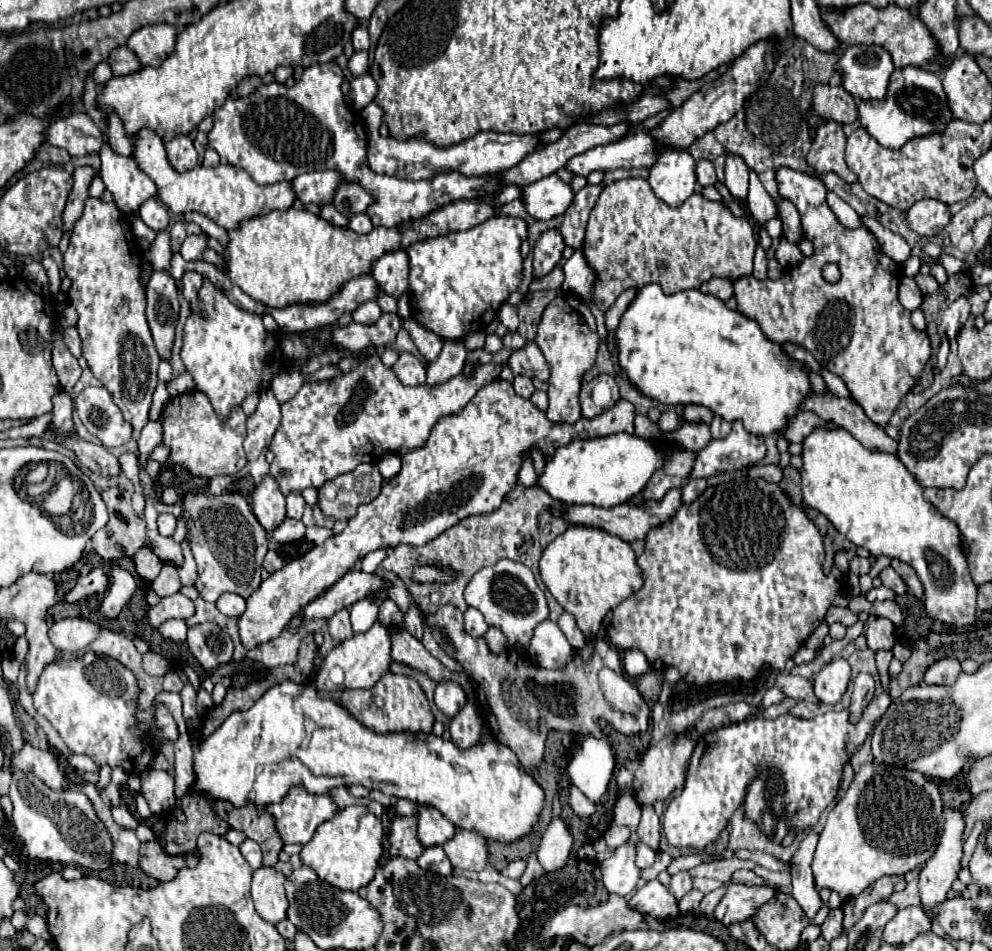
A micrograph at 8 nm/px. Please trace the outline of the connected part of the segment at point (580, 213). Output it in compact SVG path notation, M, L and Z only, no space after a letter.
M585 185L575 199L571 201L571 207L565 211L563 215L563 223L559 227L563 241L567 245L571 245L573 249L581 249L583 247L583 239L585 239L585 227L587 227L587 219L589 213L597 201L597 197L601 195L605 185Z

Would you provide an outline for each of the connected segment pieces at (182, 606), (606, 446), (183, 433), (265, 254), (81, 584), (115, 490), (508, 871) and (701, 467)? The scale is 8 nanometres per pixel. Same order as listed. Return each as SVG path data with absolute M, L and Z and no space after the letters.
M175 593L175 595L169 595L169 597L163 597L157 605L149 607L145 611L145 615L141 617L141 621L145 625L151 625L151 627L159 627L161 623L169 621L169 619L189 619L193 615L195 607L193 607L193 601L181 593Z
M617 433L599 439L573 439L549 455L543 473L537 475L537 487L565 505L615 507L635 497L661 465L663 451L635 435Z
M201 391L171 397L161 413L163 445L171 451L167 463L179 465L191 475L203 479L213 479L217 475L233 475L241 471L247 463L243 451L245 419L247 415L241 407L233 407L225 419L219 419L207 395L203 395Z
M497 193L483 195L479 199L449 203L447 207L441 207L431 215L401 227L375 227L367 235L359 235L351 229L343 231L339 227L331 227L331 223L309 211L299 211L293 207L287 211L271 211L267 215L241 221L237 229L227 231L227 275L249 297L269 307L307 303L307 299L315 299L315 303L319 303L319 299L327 299L327 295L331 295L339 283L345 283L355 275L369 273L373 261L377 261L387 251L407 249L423 235L471 229L495 217L497 211Z
M95 567L89 575L77 579L75 587L65 595L65 601L75 603L75 601L79 601L83 597L103 593L107 589L107 585L109 585L109 575L105 573L103 567Z
M111 485L111 487L103 489L101 497L107 505L107 511L109 511L109 523L105 525L103 531L93 535L93 539L91 539L93 551L97 555L101 555L101 559L105 559L105 561L117 561L121 557L133 557L141 547L147 545L147 523L145 523L145 519L141 519L133 511L131 493L121 489L119 485Z
M515 859L515 861L511 861L501 873L505 875L505 877L511 877L511 879L519 879L521 875L523 875L523 871L525 871L525 867L527 867L527 859Z
M735 421L731 433L725 439L711 441L703 451L697 453L691 477L711 477L721 471L743 469L763 459L763 455L763 439L749 433L743 423Z

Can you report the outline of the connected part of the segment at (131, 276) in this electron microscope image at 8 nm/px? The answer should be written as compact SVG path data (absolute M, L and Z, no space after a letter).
M87 199L85 211L75 225L71 235L71 243L65 251L63 271L71 279L71 289L67 293L69 303L79 313L77 331L81 337L81 351L87 359L93 375L103 383L103 387L111 393L113 403L121 409L125 421L133 425L133 439L139 437L139 431L147 423L147 413L151 405L151 395L157 387L157 365L159 355L155 351L155 343L151 339L151 331L145 319L145 287L141 281L143 265L143 249L139 247L137 237L131 231L125 215L115 207L115 203L103 203L101 199Z

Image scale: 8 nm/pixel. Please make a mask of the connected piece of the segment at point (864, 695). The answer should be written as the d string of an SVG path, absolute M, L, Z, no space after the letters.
M859 673L857 679L855 679L855 689L853 689L853 695L851 695L851 705L847 709L851 723L857 723L859 721L863 709L873 699L873 691L875 691L873 677L867 675L867 673Z

